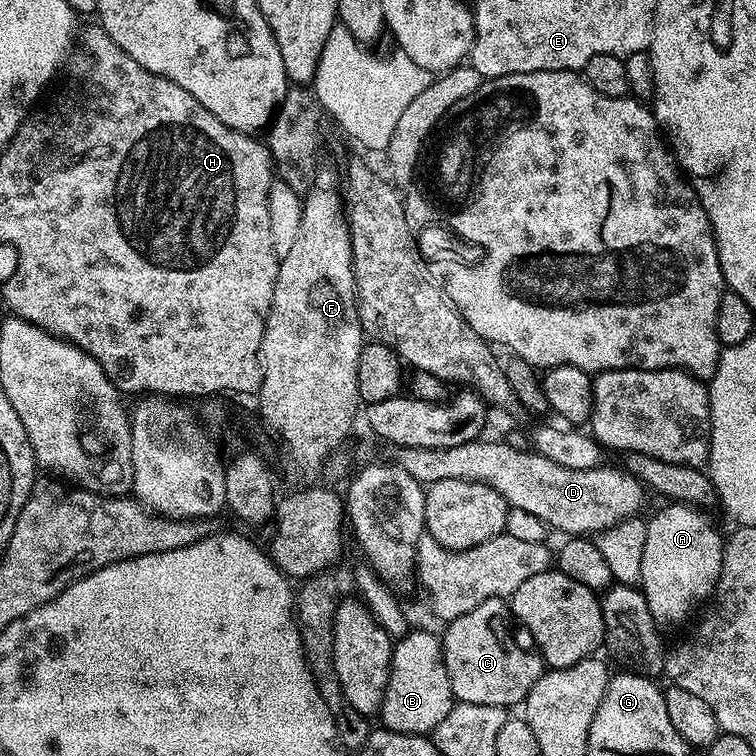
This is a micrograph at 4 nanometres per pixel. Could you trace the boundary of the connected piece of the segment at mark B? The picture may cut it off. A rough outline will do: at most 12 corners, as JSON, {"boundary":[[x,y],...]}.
{"boundary":[[441,637],[395,641],[383,727],[431,734],[453,703]]}

